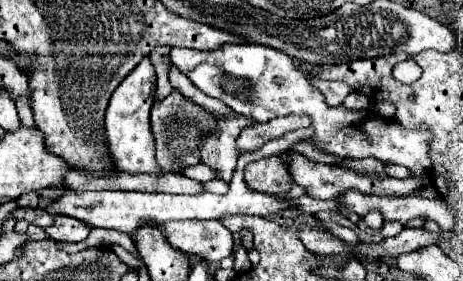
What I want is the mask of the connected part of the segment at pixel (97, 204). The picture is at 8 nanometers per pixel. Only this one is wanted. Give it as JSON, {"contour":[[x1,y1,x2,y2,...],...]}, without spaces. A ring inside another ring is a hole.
{"contour":[[294,130,290,134,284,134,275,140,269,141,256,152,241,154,237,160,234,176,230,180,228,194,217,195,212,192,202,192,196,196,188,194,162,194,162,192,66,192,62,198,50,204,50,214,66,214,78,220,84,220,92,228,112,228,120,232,136,232,136,228,142,228,144,224,158,224,168,220,210,220,210,218,224,218,228,214,248,214,248,216,268,216,268,214,280,214,288,208,292,208,292,200,282,200,272,194,250,190,244,182,244,169,249,163,263,157,278,155,287,150,298,140,308,140,310,130]]}

